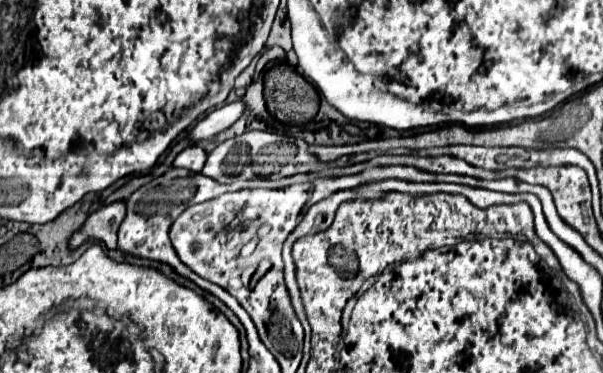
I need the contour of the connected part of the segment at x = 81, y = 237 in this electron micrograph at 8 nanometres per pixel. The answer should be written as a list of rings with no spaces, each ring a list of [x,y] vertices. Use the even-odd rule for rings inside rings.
[[[115,201],[115,203],[99,207],[95,213],[89,215],[83,229],[73,235],[71,247],[79,247],[87,239],[99,239],[107,245],[107,249],[115,249],[117,231],[119,231],[119,225],[123,223],[125,213],[127,213],[125,201]]]

